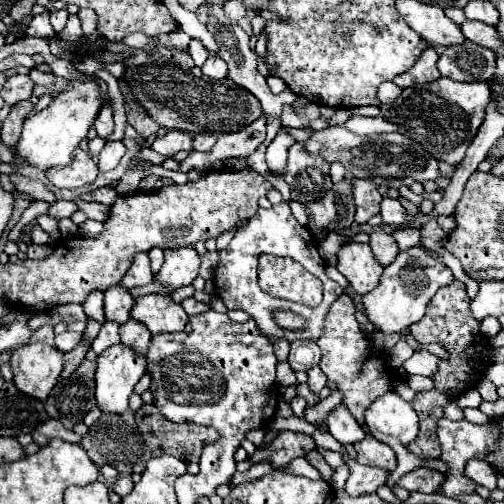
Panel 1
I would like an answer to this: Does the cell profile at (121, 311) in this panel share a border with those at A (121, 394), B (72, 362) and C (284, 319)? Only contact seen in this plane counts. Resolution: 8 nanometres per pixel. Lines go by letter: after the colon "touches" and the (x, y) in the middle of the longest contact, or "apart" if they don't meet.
A: apart
B: apart
C: apart

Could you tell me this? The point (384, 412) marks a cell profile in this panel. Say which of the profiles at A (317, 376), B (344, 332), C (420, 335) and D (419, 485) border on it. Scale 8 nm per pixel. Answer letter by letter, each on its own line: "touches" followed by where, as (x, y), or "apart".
A: apart
B: touches (373, 401)
C: touches (415, 437)
D: touches (419, 467)

